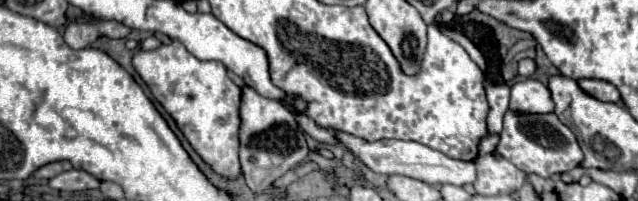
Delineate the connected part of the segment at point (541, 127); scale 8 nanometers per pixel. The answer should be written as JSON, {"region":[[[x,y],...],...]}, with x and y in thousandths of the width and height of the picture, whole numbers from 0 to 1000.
{"region":[[[803,542],[790,572],[790,642],[777,751],[796,791],[803,821],[824,861],[840,861],[846,881],[865,881],[871,861],[887,861],[912,811],[912,741],[900,662],[871,582],[871,562],[806,562]]]}

